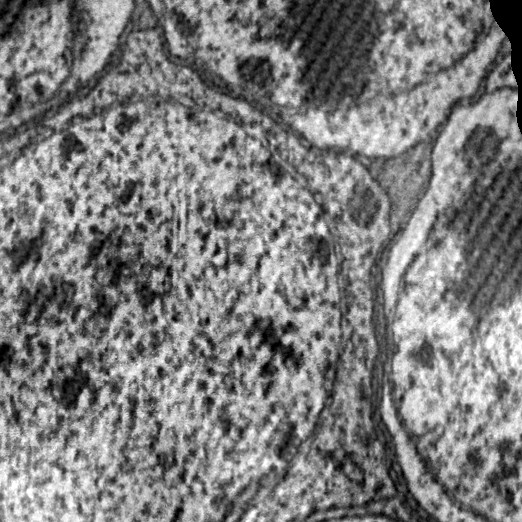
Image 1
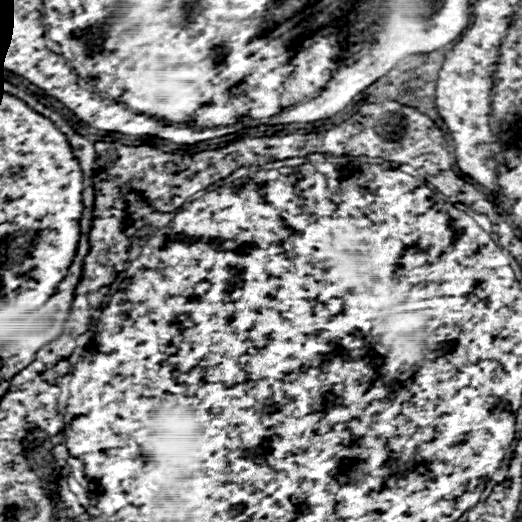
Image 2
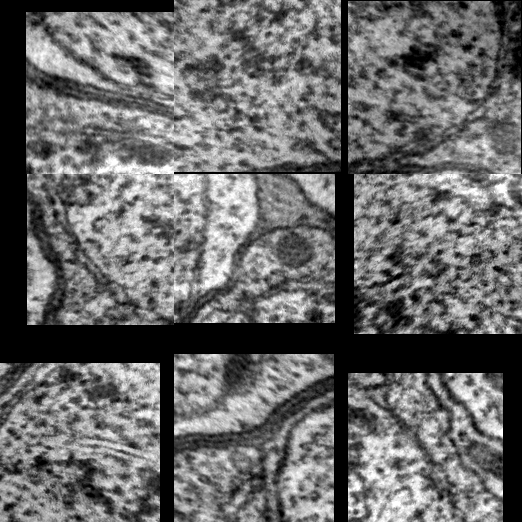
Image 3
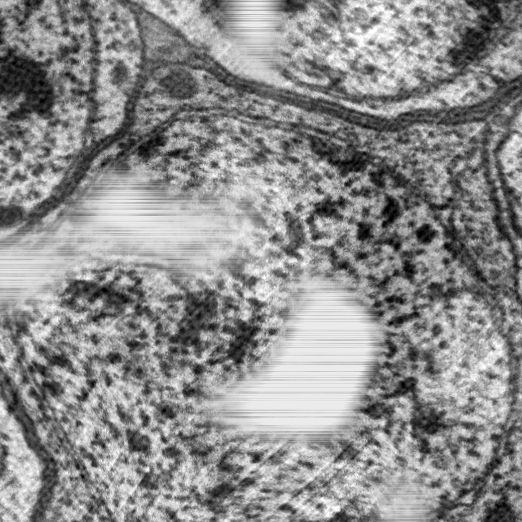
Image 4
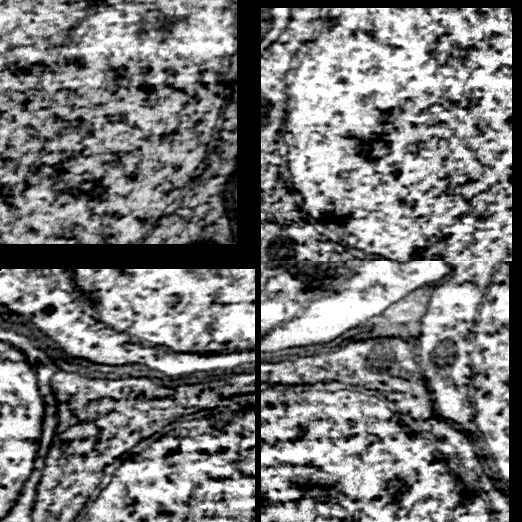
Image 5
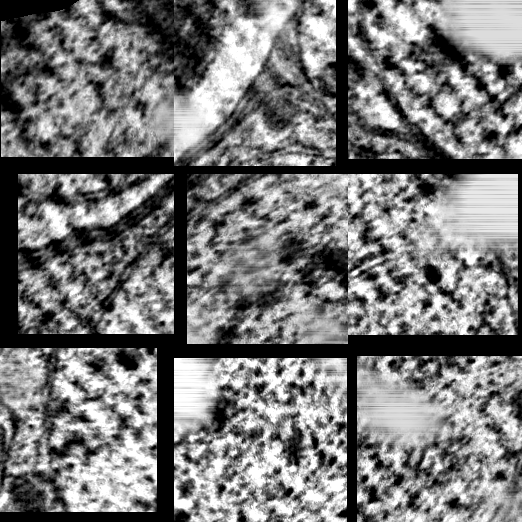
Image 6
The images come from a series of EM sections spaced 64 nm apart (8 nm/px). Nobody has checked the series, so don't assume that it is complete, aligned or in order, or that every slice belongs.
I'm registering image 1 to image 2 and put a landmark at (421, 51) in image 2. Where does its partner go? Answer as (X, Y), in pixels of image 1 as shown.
(433, 162)

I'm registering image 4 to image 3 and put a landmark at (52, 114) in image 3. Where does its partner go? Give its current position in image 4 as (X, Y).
(246, 109)

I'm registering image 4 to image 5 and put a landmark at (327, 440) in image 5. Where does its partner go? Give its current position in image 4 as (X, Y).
(227, 161)

